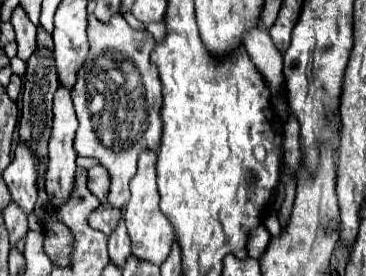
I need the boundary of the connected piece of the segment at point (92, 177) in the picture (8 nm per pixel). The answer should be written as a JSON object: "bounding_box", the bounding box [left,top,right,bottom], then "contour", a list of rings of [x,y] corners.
{"bounding_box":[87,165,109,203],"contour":[[[101,165],[89,169],[89,183],[87,183],[87,187],[99,201],[105,203],[107,191],[109,191],[109,171],[105,171],[105,167],[101,167]]]}

